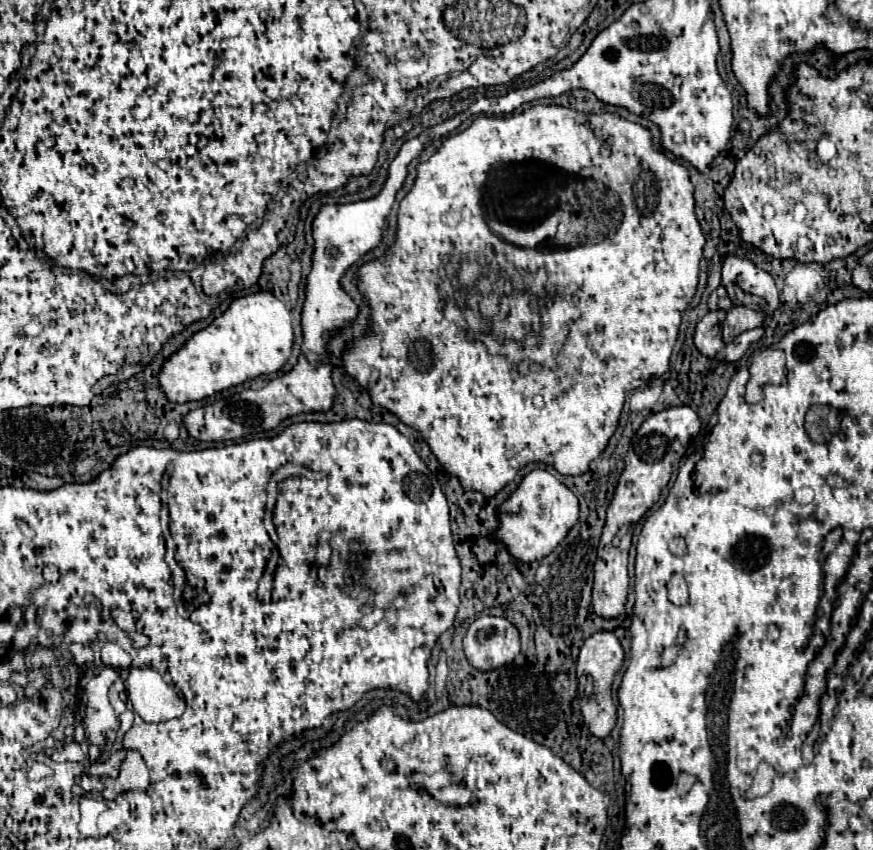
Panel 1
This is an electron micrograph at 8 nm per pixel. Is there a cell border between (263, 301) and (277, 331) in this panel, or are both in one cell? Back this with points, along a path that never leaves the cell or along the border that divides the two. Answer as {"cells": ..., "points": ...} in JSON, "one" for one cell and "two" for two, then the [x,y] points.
{"cells":"one","points":[[269,316]]}

